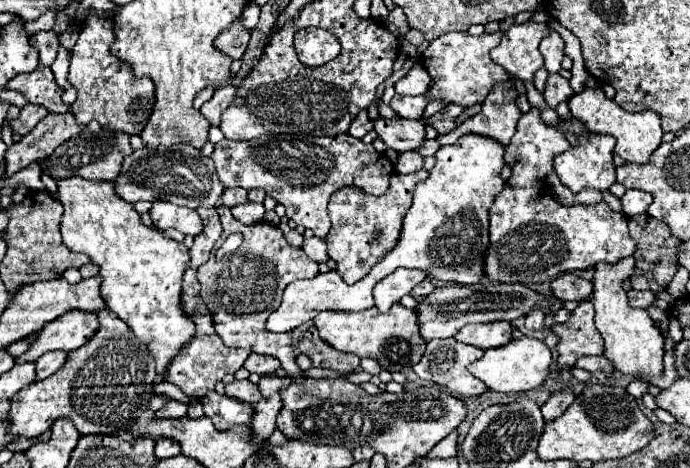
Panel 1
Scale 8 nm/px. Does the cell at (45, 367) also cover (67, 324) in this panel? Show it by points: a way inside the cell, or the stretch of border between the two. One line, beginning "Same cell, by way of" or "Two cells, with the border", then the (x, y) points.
Two cells, with the border (35, 363), (41, 356), (44, 356), (47, 352), (62, 350), (69, 353)

